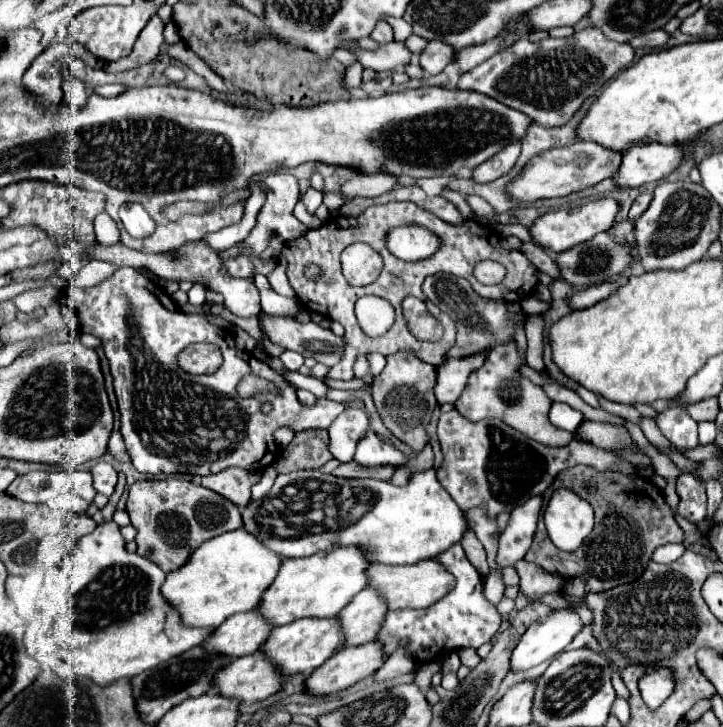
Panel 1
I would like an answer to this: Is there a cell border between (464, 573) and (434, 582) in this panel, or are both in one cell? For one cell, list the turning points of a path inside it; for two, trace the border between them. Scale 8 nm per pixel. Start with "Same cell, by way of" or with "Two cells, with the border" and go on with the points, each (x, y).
Two cells, with the border (387, 611), (429, 608), (450, 592), (455, 586), (455, 578), (434, 559)

